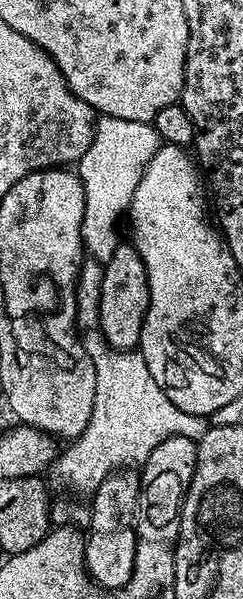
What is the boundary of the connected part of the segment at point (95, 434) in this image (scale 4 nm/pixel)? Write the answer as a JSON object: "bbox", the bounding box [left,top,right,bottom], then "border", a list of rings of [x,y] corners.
{"bbox":[51,258,190,494],"border":[[[91,258],[85,259],[80,265],[80,277],[76,280],[76,326],[78,335],[84,341],[86,354],[94,362],[94,410],[86,430],[75,440],[67,445],[68,449],[61,451],[52,463],[51,475],[56,475],[56,480],[64,488],[72,492],[85,492],[91,494],[98,490],[98,486],[112,472],[132,470],[142,466],[150,458],[150,454],[166,438],[189,435],[190,417],[186,410],[178,410],[170,398],[166,398],[166,390],[154,382],[154,374],[146,366],[143,356],[136,350],[121,350],[112,348],[104,335],[100,332],[100,295],[102,294],[102,278],[104,265]]]}

